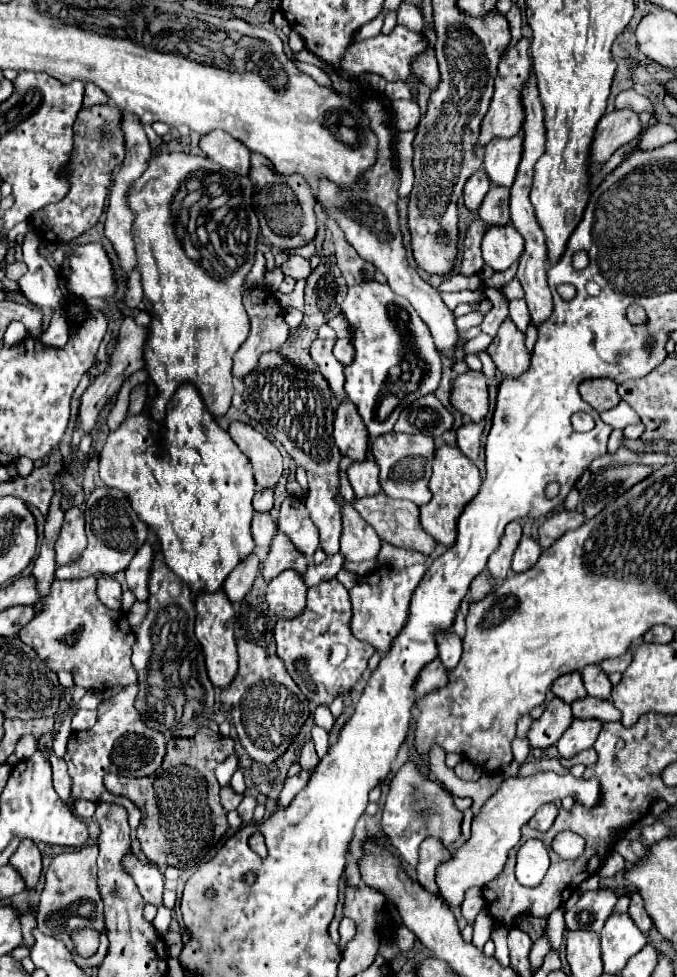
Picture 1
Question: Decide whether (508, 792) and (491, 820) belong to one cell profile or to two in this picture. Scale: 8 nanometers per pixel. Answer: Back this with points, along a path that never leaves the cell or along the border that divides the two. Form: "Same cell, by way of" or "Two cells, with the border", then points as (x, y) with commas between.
Same cell, by way of (504, 810)

